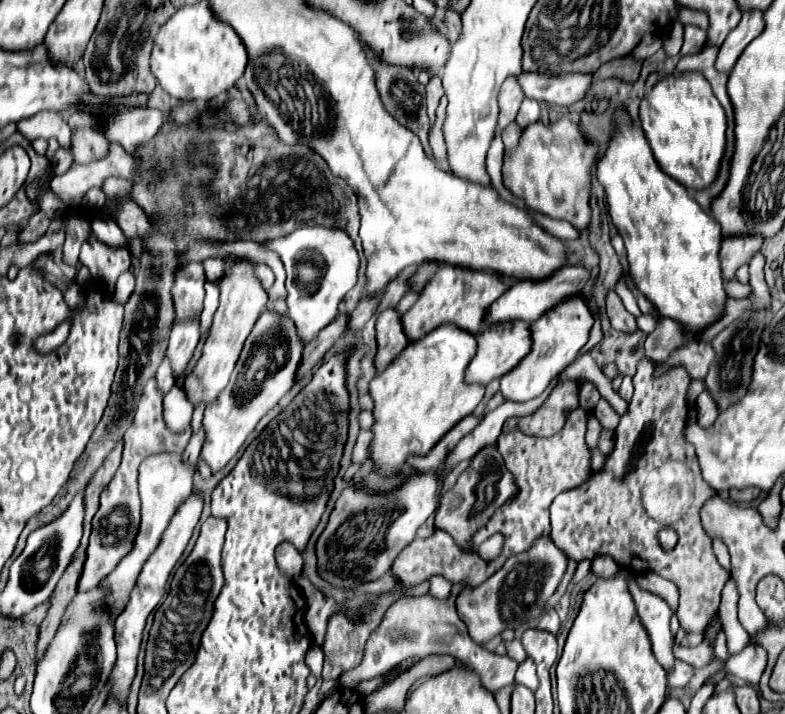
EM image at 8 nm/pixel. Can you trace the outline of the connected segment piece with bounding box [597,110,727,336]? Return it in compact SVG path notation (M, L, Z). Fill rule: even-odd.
M625 110L615 112L615 134L605 156L597 162L597 180L607 192L611 220L623 236L629 260L629 278L633 280L635 288L655 306L659 316L679 322L683 332L689 336L697 336L715 324L723 316L727 302L725 280L721 276L719 262L719 246L723 238L721 226L711 214L703 212L683 184L661 172L643 130L631 122Z

